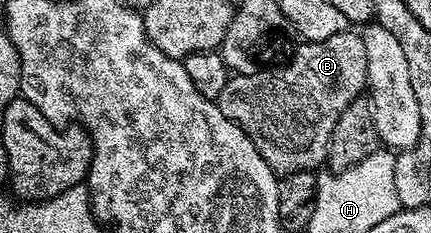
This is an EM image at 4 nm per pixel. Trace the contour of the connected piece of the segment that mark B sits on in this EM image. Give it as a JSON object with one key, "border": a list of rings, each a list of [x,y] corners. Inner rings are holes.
{"border":[[[347,29],[338,36],[330,36],[330,40],[304,42],[297,48],[296,55],[277,70],[258,68],[253,74],[232,74],[229,77],[218,100],[220,110],[248,133],[262,160],[266,160],[277,175],[287,176],[299,170],[315,171],[316,166],[323,167],[327,163],[330,132],[334,132],[334,124],[338,124],[342,112],[346,112],[355,98],[361,97],[368,81],[364,39],[359,33],[352,33]]]}

